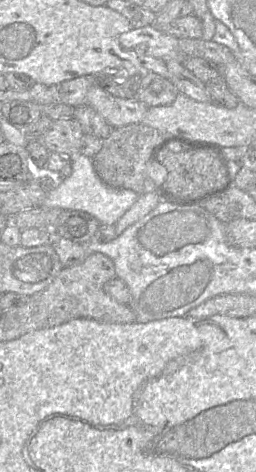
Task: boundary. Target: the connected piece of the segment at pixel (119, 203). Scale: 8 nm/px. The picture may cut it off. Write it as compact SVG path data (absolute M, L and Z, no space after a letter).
M80 152L68 158L72 167L71 175L47 194L41 206L87 212L97 218L101 224L115 225L137 201L139 195L129 189L112 188L106 185L95 172L92 159Z

